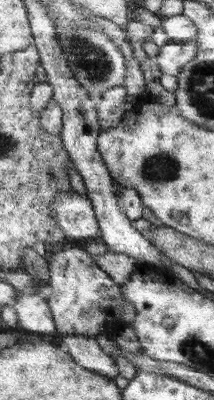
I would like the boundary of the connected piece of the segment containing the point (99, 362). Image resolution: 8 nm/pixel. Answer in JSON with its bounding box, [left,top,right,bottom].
[62,335,120,379]

